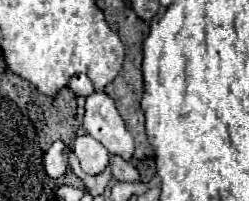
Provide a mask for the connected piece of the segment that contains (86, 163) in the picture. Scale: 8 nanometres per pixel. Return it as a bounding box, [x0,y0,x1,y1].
[72,136,108,174]

